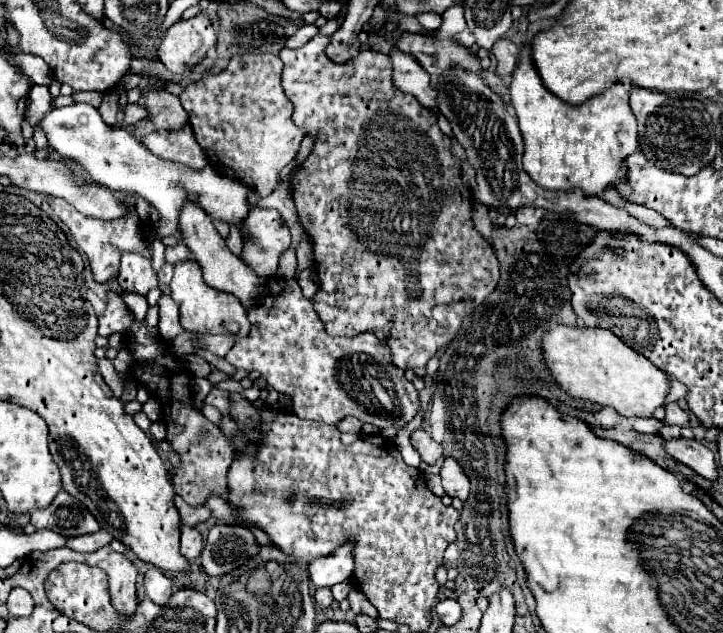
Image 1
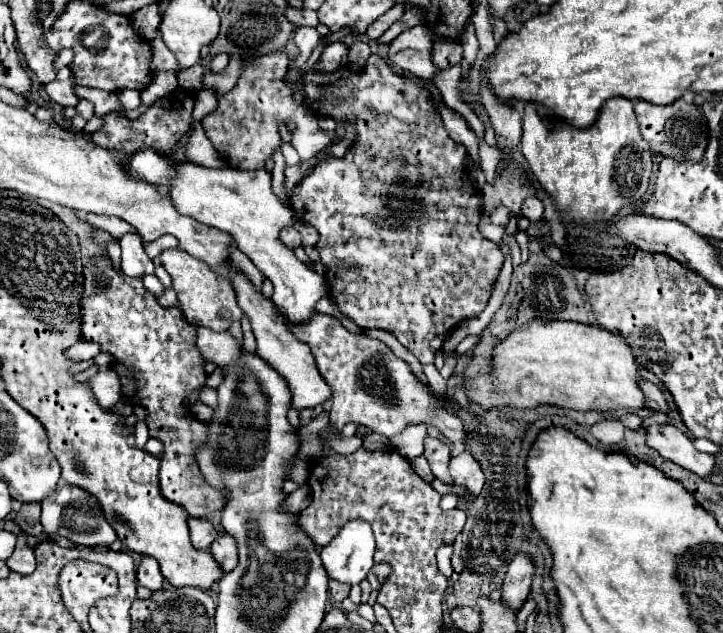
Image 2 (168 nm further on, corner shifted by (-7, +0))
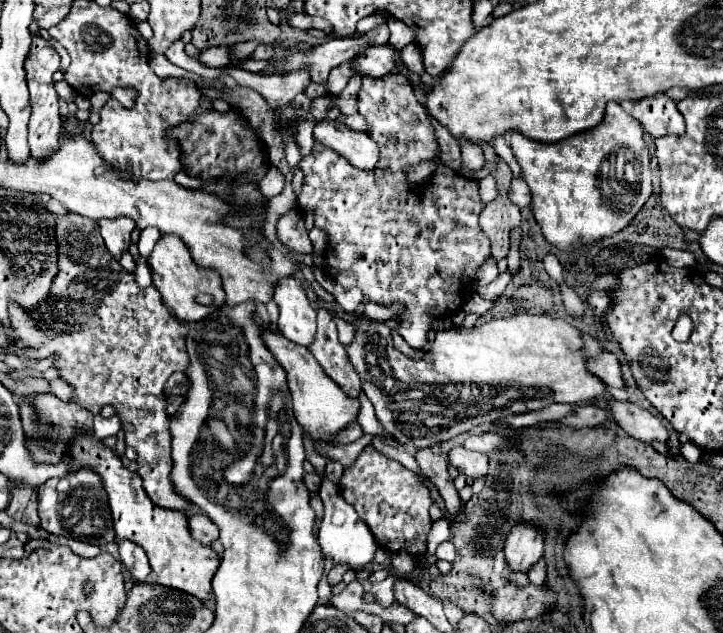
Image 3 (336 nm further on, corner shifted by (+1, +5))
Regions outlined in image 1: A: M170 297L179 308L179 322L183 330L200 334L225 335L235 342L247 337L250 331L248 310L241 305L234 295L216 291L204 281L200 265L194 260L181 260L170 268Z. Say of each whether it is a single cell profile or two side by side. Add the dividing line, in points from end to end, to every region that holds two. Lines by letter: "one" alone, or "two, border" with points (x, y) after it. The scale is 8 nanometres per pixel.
A: one

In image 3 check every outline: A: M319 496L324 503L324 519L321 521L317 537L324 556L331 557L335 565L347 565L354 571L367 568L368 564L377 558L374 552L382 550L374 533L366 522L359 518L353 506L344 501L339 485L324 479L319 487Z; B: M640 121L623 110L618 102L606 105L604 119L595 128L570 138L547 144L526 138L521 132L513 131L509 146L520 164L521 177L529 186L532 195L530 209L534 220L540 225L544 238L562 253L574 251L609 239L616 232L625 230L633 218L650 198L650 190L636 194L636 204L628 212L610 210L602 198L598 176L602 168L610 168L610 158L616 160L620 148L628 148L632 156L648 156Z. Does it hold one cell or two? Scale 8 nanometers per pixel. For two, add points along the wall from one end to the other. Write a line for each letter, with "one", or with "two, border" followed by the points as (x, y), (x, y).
A: one
B: one

